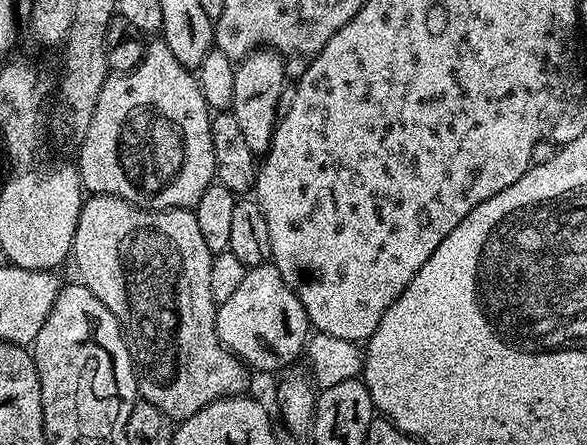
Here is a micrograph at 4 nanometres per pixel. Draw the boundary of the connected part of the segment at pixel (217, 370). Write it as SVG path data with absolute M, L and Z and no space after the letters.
M104 193L98 195L91 195L84 200L83 210L79 212L79 222L77 223L77 231L75 232L75 244L73 246L73 262L75 261L75 269L79 272L78 280L89 287L89 291L93 291L93 295L97 295L97 299L101 299L101 303L105 303L105 307L109 307L109 311L113 311L116 317L119 318L119 324L123 327L123 336L127 339L127 347L131 351L131 361L135 365L135 381L139 385L139 397L144 401L153 403L157 408L163 412L164 418L173 419L172 422L178 423L180 421L187 420L188 417L197 415L197 411L201 411L209 403L214 401L220 401L223 397L234 397L242 394L243 389L247 385L247 373L249 369L244 362L240 361L234 353L230 353L228 349L221 343L221 339L217 335L215 330L215 310L217 303L213 299L213 291L211 290L211 262L213 260L213 254L209 251L209 247L205 247L205 239L201 239L201 227L197 227L197 219L195 218L194 212L191 209L153 209L145 210L138 207L133 207L128 201L123 201L120 197L110 197Z

